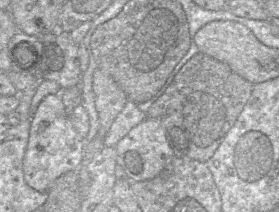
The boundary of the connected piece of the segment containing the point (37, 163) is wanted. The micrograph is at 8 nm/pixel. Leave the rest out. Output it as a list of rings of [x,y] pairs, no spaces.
[[[49,94],[34,110],[27,149],[23,159],[23,174],[26,183],[36,191],[47,192],[61,175],[78,170],[85,160],[85,142],[74,128],[70,115],[65,110],[59,94]]]

